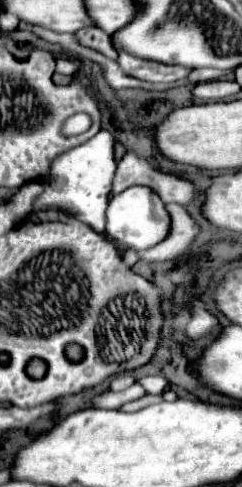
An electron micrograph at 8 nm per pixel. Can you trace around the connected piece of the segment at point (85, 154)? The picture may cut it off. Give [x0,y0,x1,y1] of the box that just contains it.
[32,130,116,232]

